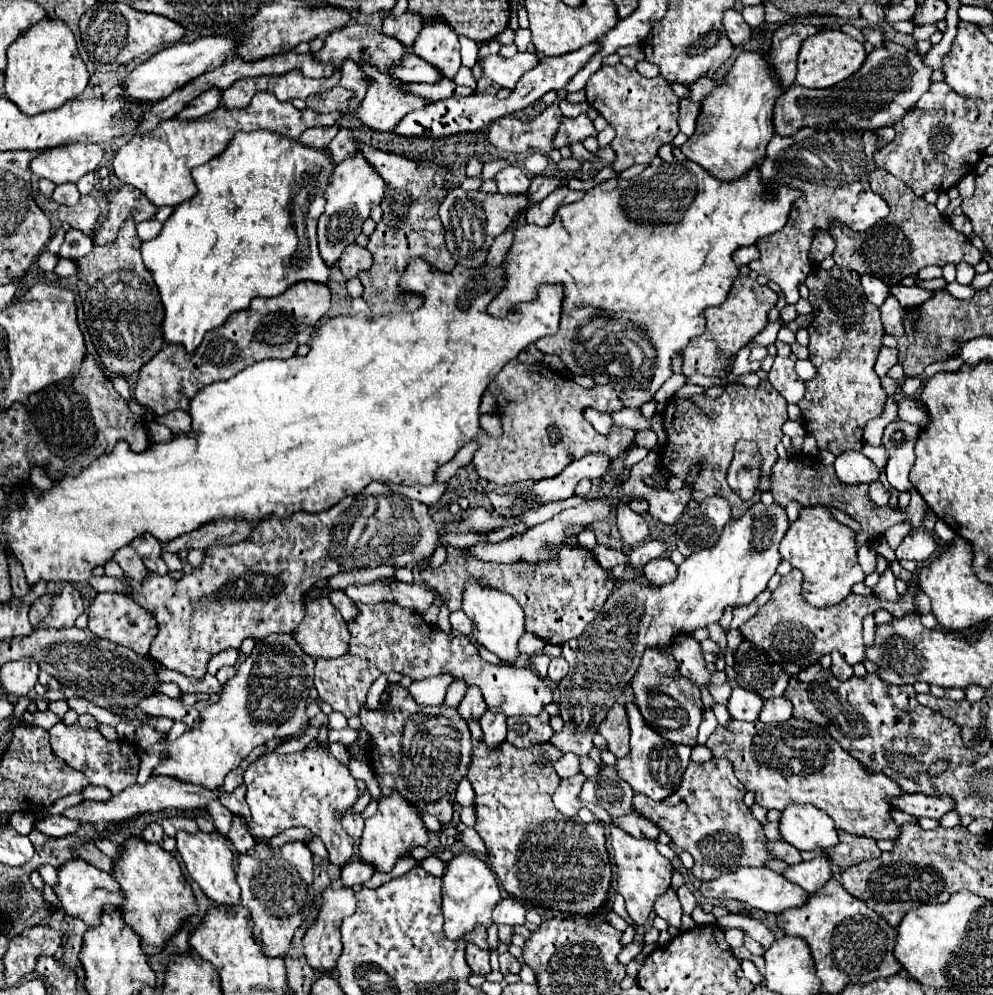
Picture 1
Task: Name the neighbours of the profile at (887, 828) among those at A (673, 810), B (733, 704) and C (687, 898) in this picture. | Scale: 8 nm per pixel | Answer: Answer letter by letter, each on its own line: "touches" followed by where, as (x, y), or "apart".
A: touches (733, 770)
B: touches (744, 721)
C: apart

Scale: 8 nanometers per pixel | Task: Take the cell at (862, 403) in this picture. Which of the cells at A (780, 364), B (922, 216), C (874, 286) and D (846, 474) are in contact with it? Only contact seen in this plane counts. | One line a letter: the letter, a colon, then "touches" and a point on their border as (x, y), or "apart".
A: touches (805, 392)
B: touches (847, 269)
C: touches (864, 293)
D: touches (848, 450)

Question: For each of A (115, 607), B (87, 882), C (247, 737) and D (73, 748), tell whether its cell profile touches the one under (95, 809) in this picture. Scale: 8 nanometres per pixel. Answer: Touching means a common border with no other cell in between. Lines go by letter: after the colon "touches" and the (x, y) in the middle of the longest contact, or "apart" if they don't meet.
A: apart
B: apart
C: touches (186, 781)
D: touches (124, 789)

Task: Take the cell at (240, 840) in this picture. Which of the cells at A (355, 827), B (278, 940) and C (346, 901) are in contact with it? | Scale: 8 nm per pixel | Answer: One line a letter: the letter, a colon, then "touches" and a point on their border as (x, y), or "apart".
A: apart
B: touches (249, 849)
C: apart

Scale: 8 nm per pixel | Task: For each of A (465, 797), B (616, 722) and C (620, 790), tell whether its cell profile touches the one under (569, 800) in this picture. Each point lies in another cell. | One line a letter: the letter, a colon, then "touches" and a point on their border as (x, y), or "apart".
A: apart
B: apart
C: touches (580, 792)

